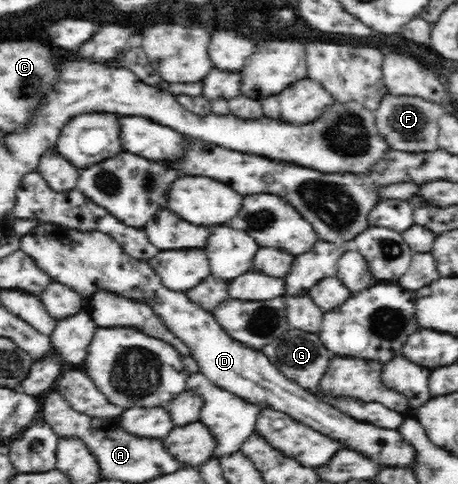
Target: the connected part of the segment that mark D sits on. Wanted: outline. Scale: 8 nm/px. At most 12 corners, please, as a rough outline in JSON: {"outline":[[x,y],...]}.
{"outline":[[44,222],[21,249],[52,281],[149,302],[220,389],[385,466],[400,432],[359,422],[234,340],[109,234]]}

